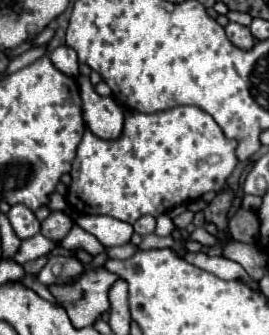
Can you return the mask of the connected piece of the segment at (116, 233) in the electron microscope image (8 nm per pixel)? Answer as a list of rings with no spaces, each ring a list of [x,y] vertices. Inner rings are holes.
[[[82,215],[76,223],[88,233],[96,235],[100,243],[106,245],[126,245],[132,237],[132,225],[126,221],[116,221],[108,215]]]

